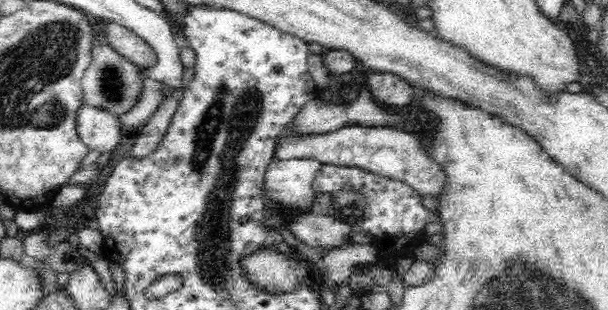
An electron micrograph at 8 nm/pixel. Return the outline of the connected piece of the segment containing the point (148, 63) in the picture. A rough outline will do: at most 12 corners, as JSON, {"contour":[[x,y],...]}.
{"contour":[[110,22],[110,45],[130,61],[150,68],[156,52],[133,31]]}

